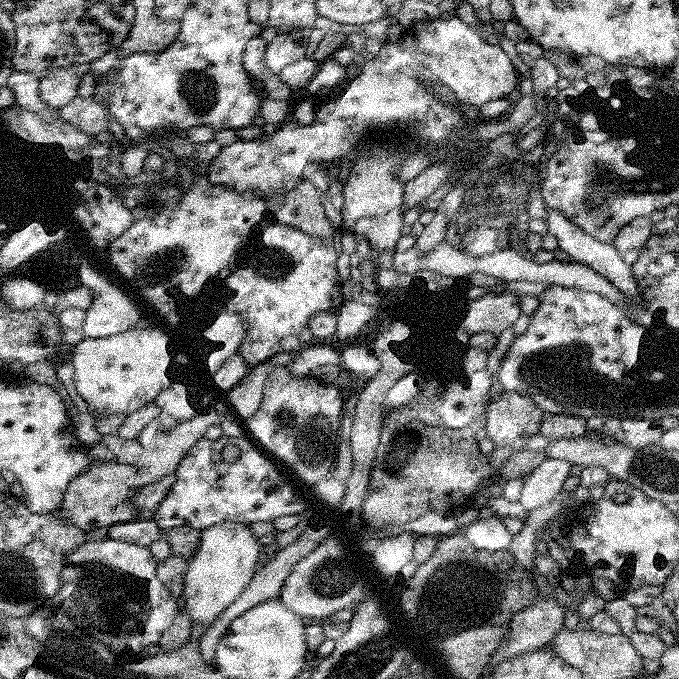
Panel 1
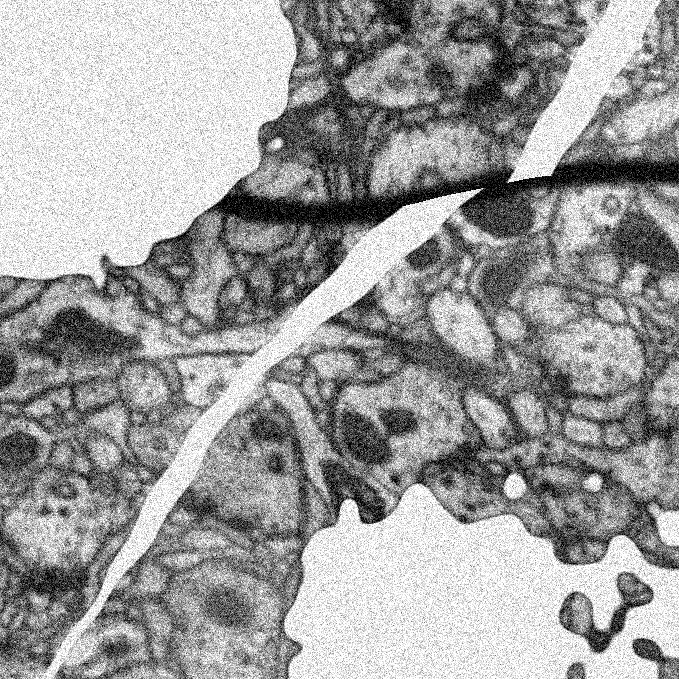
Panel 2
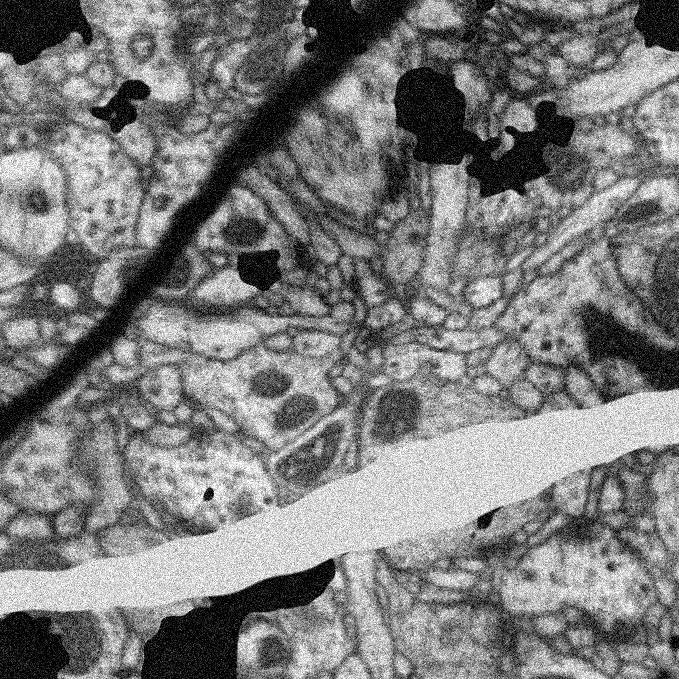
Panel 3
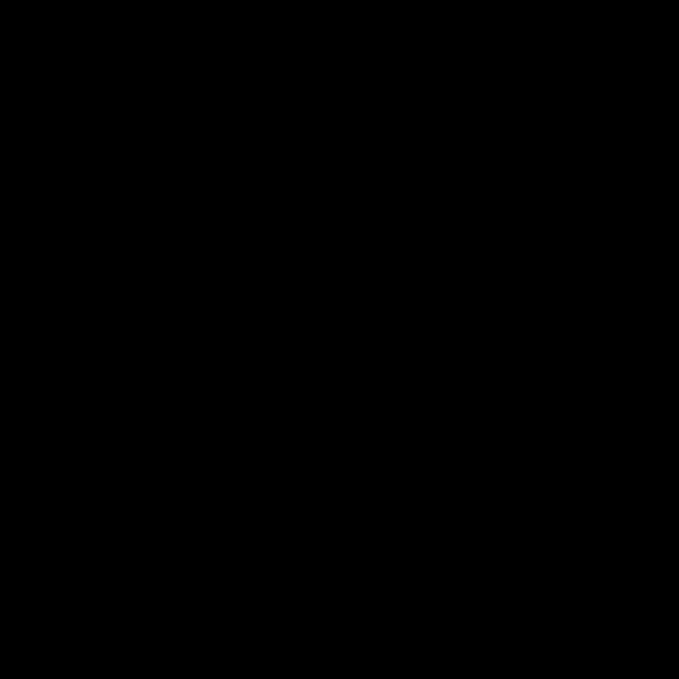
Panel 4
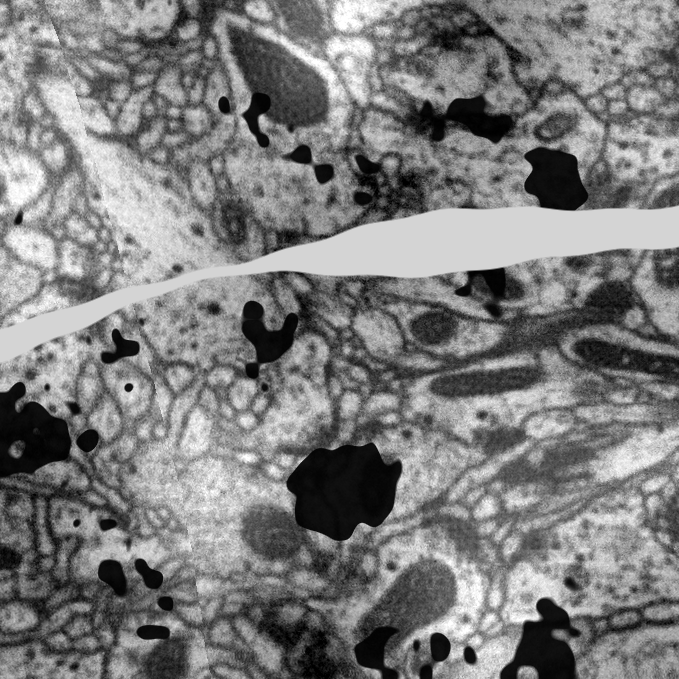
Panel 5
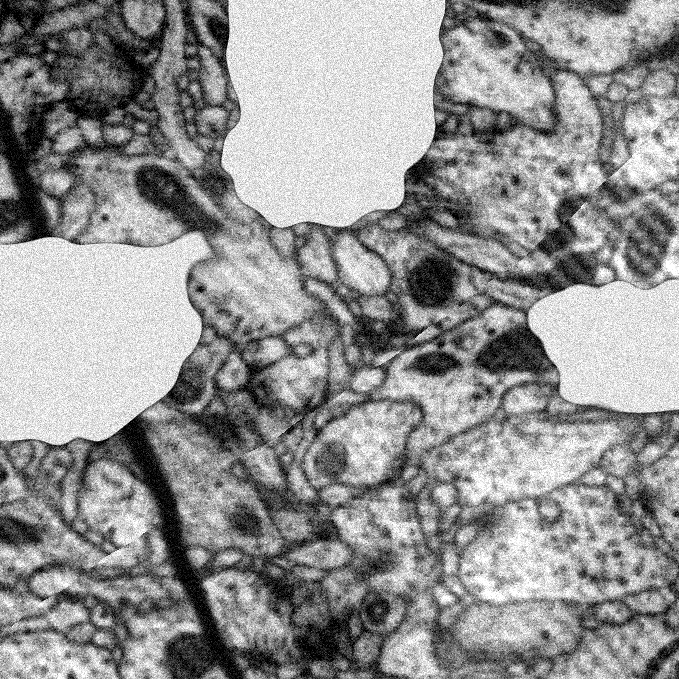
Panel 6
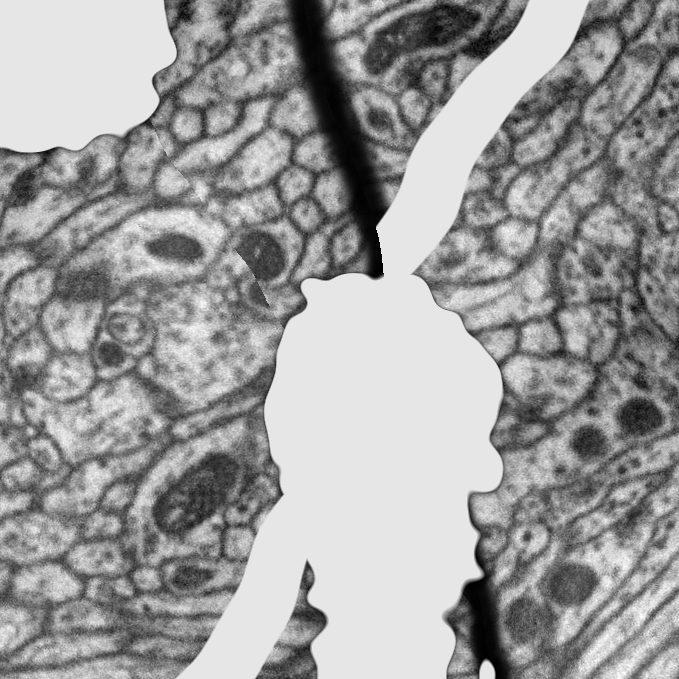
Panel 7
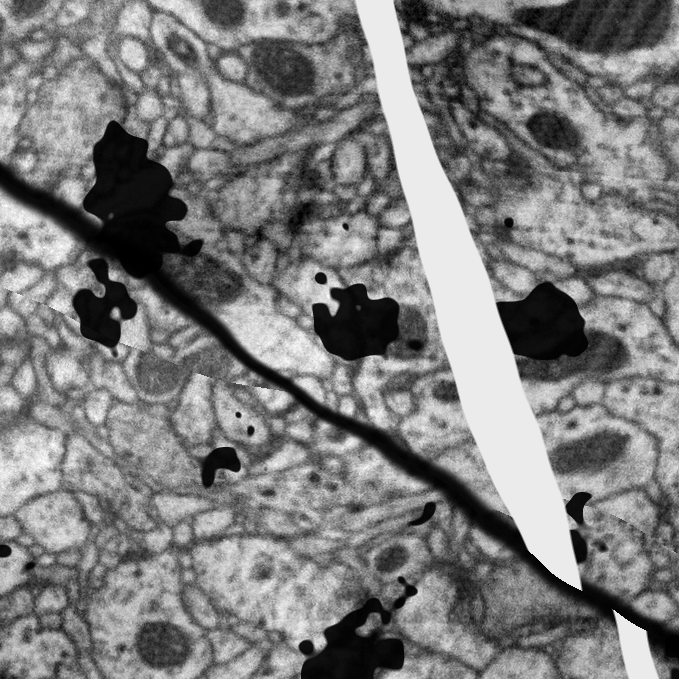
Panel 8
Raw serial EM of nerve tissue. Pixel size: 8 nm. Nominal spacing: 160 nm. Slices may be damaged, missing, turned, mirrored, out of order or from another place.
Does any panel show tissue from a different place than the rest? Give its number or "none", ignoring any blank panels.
7

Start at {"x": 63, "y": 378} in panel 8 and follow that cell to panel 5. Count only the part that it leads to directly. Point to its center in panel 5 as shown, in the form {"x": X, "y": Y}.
{"x": 104, "y": 420}

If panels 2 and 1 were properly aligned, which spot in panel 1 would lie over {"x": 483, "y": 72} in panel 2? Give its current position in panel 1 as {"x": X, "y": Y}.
{"x": 154, "y": 106}

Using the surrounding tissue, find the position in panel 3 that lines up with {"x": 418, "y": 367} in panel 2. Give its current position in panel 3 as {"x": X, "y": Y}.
{"x": 247, "y": 339}

